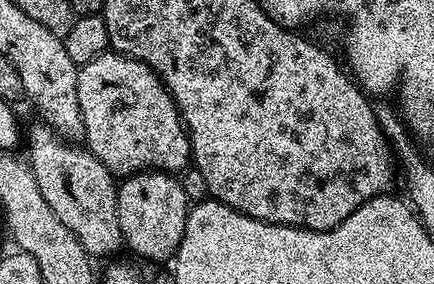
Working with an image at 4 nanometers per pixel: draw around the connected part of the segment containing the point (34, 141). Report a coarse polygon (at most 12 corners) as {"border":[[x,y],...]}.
{"border":[[49,125],[27,129],[47,207],[90,258],[123,249],[118,182]]}

